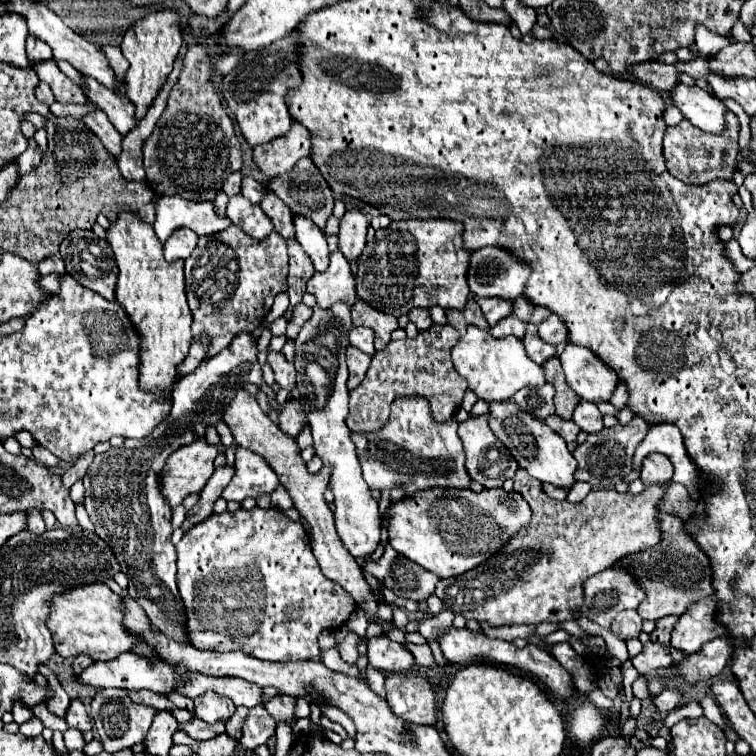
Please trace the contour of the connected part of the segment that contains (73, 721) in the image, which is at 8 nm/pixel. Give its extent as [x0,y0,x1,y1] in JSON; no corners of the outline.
[67,700,93,732]

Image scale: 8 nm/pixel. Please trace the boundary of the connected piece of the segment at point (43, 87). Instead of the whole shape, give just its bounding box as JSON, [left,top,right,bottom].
[35,82,55,106]

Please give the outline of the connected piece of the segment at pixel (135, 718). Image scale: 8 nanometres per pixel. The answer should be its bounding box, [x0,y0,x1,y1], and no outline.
[91,692,157,754]

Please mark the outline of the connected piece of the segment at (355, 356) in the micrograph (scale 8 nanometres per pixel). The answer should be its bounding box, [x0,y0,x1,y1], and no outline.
[347,346,371,390]

